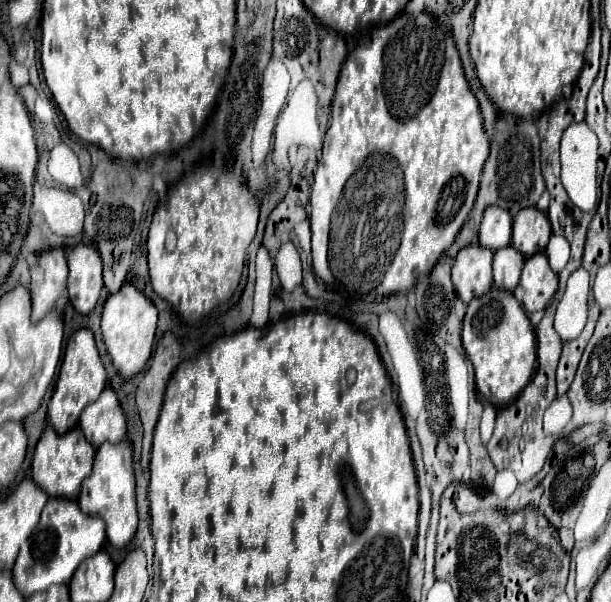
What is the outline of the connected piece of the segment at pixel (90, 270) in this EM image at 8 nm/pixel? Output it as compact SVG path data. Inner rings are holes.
M83 242L73 248L67 248L65 254L69 264L69 278L67 278L69 300L79 314L91 314L103 288L101 254L93 244Z

